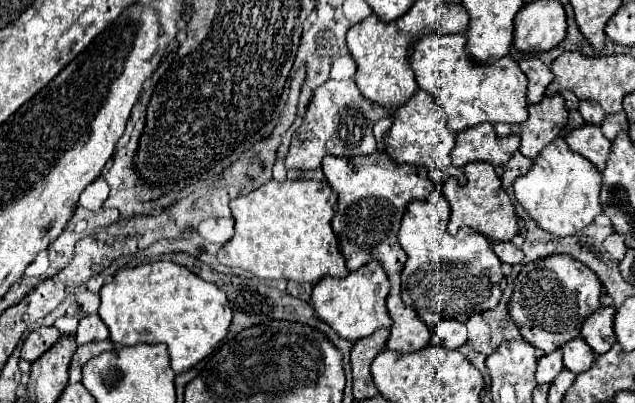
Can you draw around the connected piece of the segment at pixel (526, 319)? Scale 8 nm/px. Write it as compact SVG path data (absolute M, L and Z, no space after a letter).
M558 253L522 267L514 281L514 293L510 297L508 311L522 337L544 353L552 353L572 339L562 347L564 367L578 375L588 371L596 359L596 353L590 351L590 345L580 337L580 329L586 317L600 307L600 291L602 283L594 271L566 253Z

